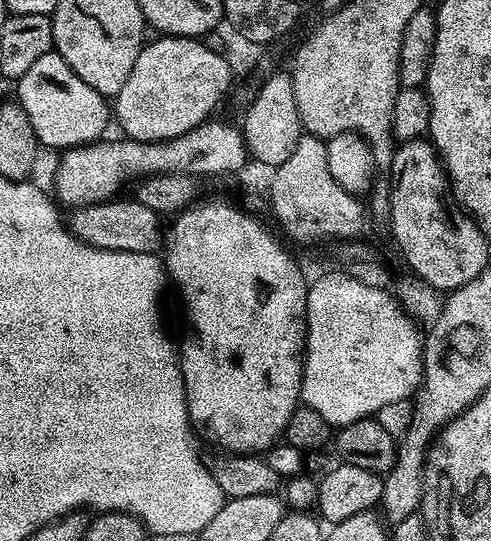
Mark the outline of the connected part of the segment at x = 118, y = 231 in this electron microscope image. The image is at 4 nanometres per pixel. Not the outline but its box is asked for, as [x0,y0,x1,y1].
[68,198,164,253]

